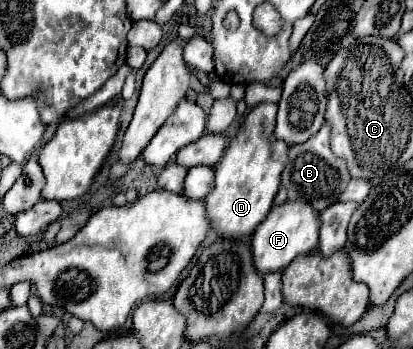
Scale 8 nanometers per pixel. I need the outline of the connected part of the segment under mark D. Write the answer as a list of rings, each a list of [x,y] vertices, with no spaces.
[[[277,102],[257,104],[241,124],[237,136],[215,168],[215,188],[207,194],[207,218],[225,238],[249,236],[263,222],[279,190],[279,176],[287,164],[289,146],[273,136]]]

